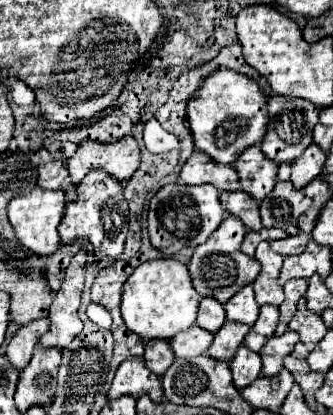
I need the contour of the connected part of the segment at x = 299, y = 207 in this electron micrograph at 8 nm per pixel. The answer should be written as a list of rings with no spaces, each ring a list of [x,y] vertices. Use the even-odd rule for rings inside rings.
[[[277,182],[269,198],[261,200],[261,220],[265,228],[281,228],[287,234],[297,234],[299,216],[311,206],[311,198],[307,198],[301,190],[295,190],[293,182]]]

